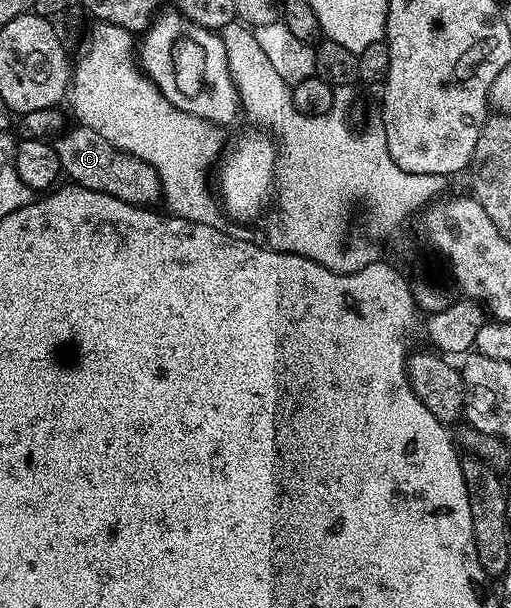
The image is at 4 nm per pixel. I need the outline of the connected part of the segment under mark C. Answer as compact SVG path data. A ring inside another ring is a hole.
M90 125L82 126L68 126L54 136L55 152L57 161L61 161L62 174L66 178L68 175L71 178L68 180L74 186L112 195L121 201L132 203L134 207L150 208L155 202L158 204L163 194L163 187L159 184L159 174L153 167L133 157L128 151L118 151Z

